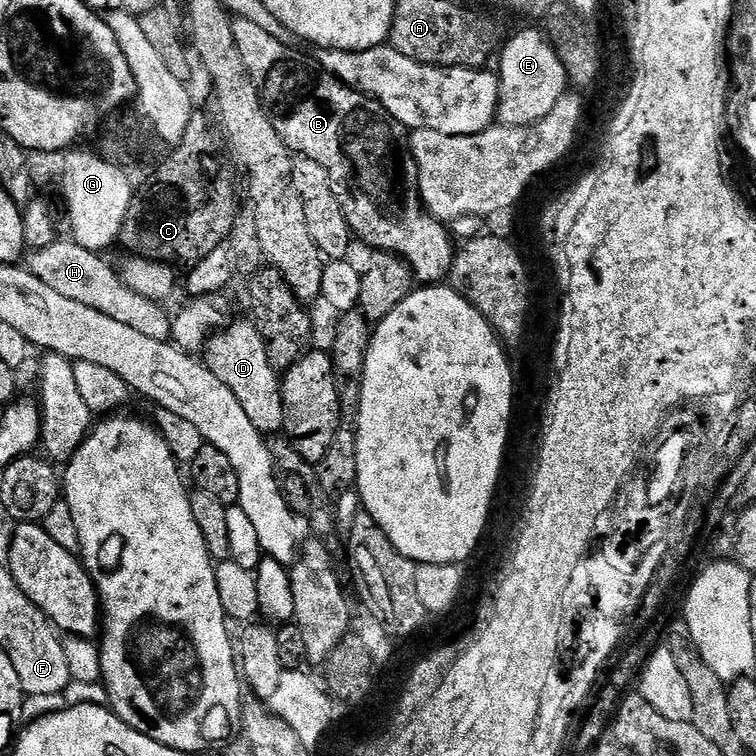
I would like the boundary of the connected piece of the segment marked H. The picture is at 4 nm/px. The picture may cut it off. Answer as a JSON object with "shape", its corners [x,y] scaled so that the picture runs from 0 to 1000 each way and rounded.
{"shape":[[[75,316],[60,329],[38,332],[34,339],[34,353],[44,360],[61,378],[77,384],[82,394],[98,394],[98,399],[108,399],[108,405],[119,405],[119,410],[130,410],[135,415],[146,415],[155,426],[161,426],[175,435],[193,442],[193,447],[222,450],[228,442],[228,418],[217,414],[210,401],[194,397],[188,389],[172,384],[152,353],[138,345],[136,337],[103,325],[94,316]]]}

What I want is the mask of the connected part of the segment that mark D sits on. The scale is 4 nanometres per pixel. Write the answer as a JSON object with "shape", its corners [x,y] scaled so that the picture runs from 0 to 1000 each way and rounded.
{"shape":[[[323,421],[311,429],[282,438],[274,455],[267,462],[267,479],[315,526],[320,542],[325,542],[325,553],[336,558],[345,574],[369,573],[376,563],[376,538],[370,520],[372,499],[365,487],[357,484],[357,472],[352,470],[352,452],[347,452],[347,442],[341,442],[339,430],[332,422]]]}

